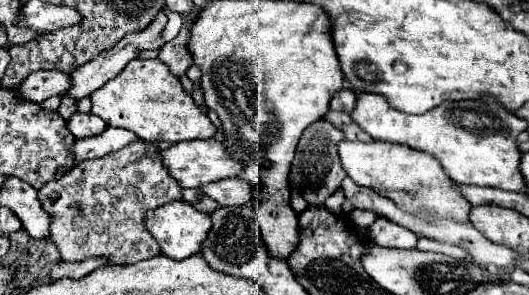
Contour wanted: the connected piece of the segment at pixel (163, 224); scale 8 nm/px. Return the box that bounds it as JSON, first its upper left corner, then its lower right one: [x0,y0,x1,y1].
[146,201,212,261]

